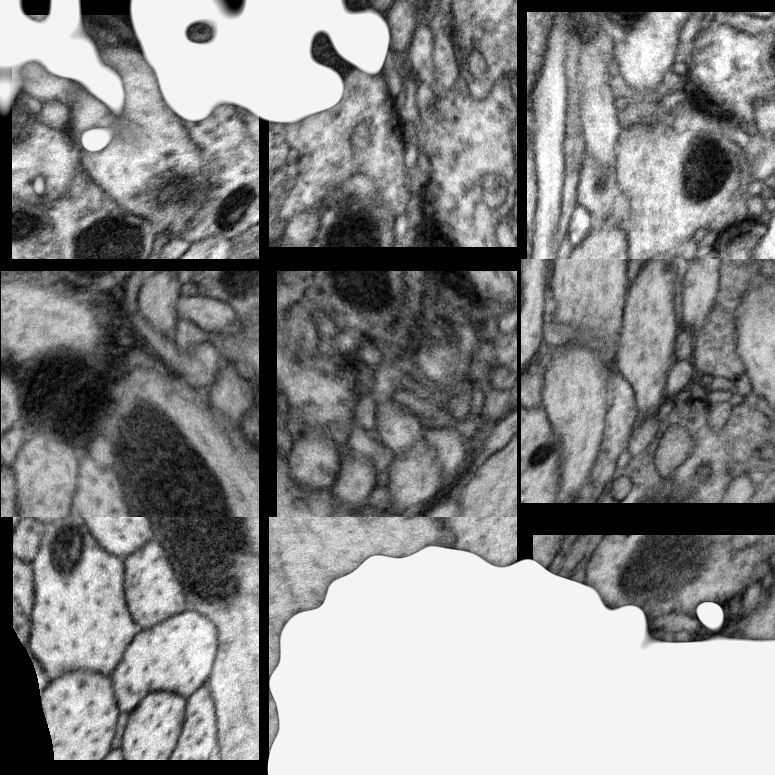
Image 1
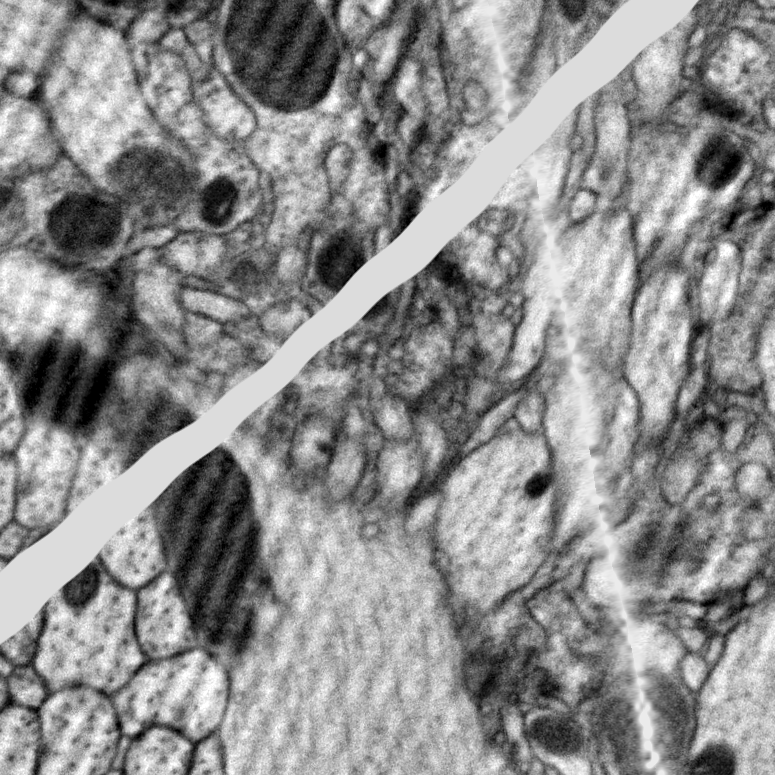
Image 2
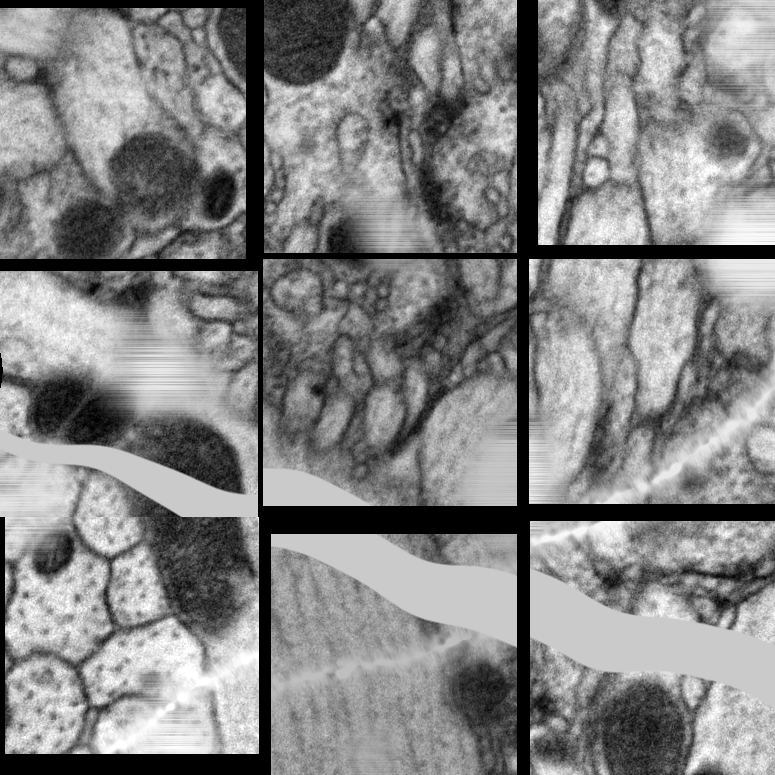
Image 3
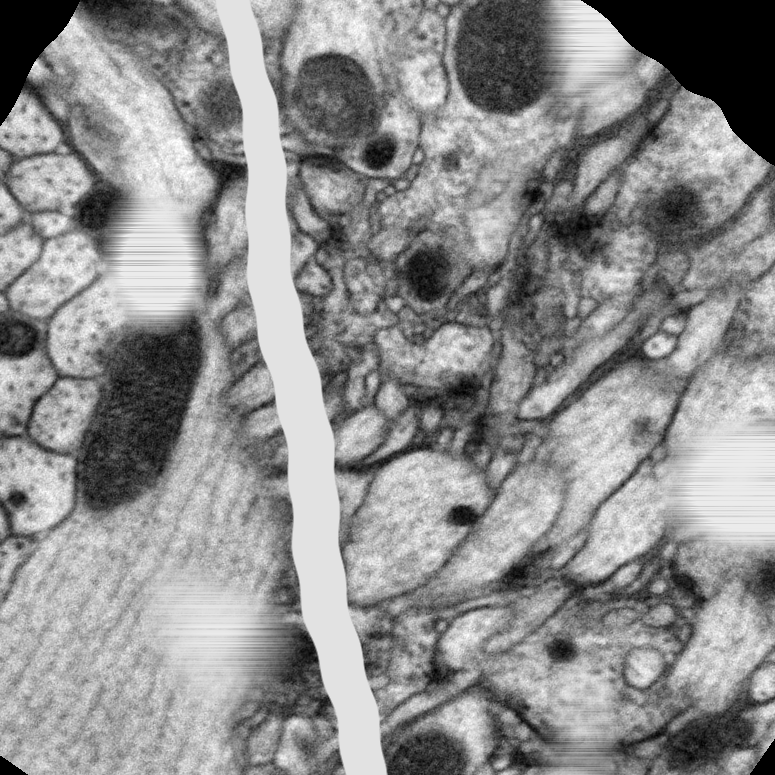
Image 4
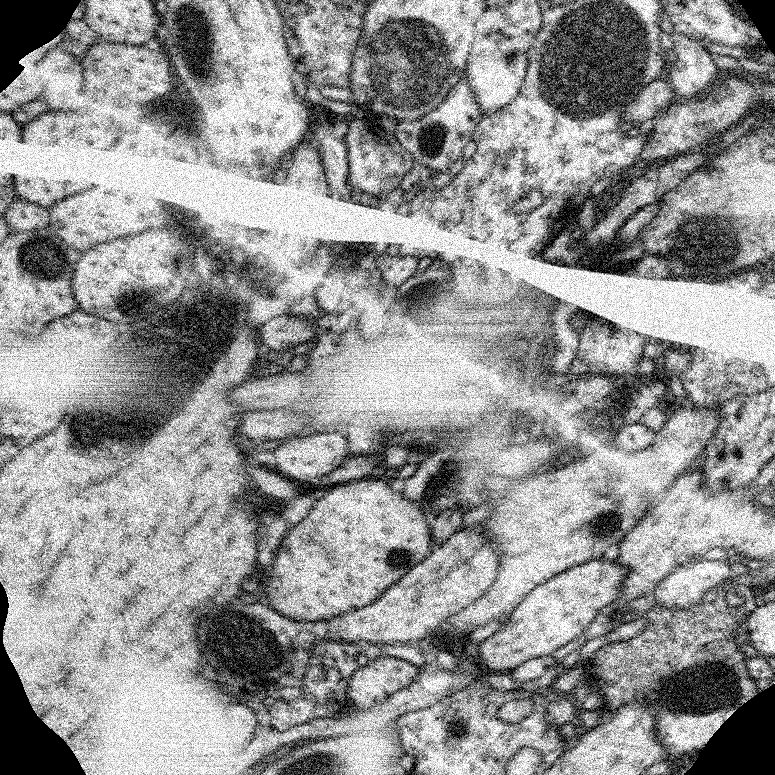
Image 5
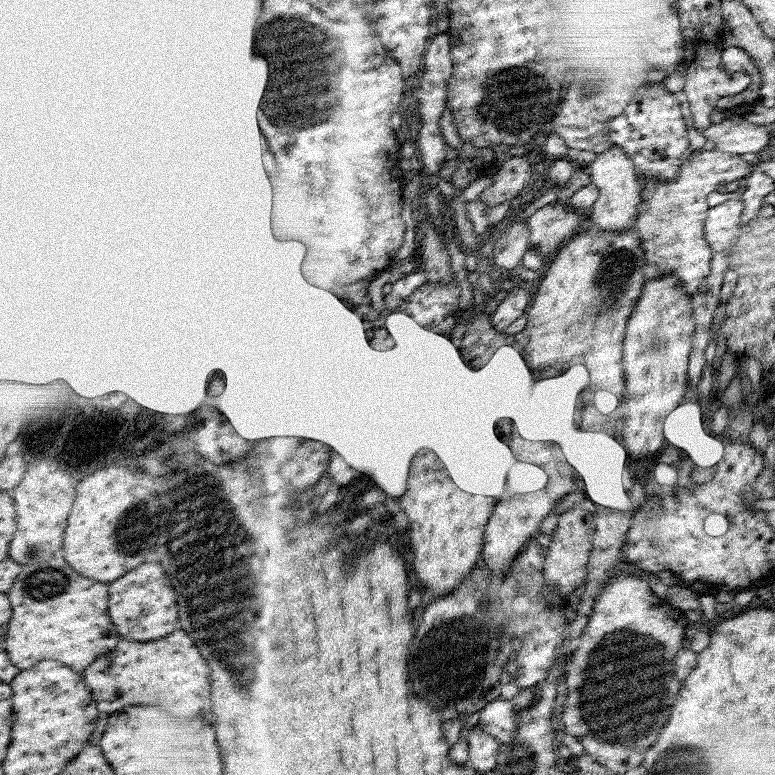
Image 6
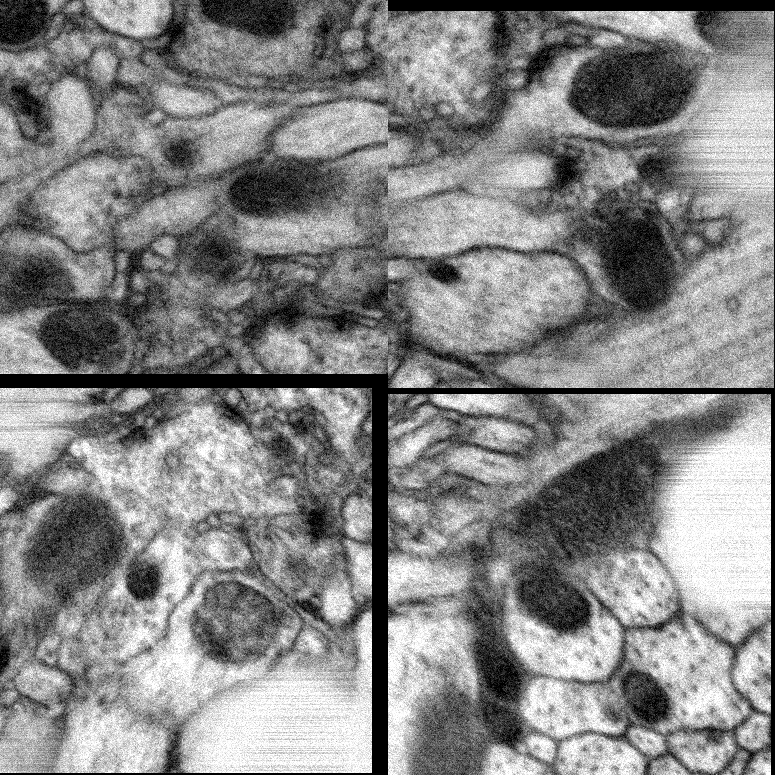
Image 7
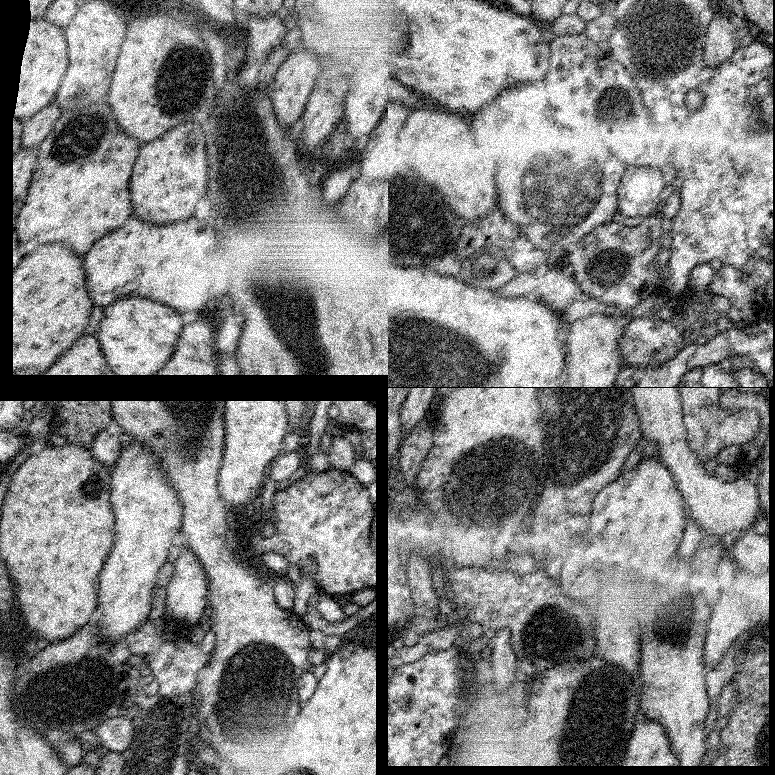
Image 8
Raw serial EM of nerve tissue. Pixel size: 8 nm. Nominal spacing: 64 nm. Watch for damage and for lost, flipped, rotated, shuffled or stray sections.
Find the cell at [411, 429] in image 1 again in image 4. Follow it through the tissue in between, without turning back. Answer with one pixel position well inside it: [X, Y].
[391, 400]

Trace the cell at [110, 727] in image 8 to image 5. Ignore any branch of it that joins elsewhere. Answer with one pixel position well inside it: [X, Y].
[241, 723]

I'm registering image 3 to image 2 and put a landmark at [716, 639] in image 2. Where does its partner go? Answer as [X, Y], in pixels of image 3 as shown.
[727, 607]

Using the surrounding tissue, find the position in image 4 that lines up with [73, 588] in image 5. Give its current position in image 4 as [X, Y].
[108, 661]

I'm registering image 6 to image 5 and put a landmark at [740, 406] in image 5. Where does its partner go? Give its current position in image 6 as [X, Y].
[623, 120]

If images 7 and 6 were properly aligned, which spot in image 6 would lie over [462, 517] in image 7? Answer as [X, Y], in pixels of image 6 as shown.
[230, 451]

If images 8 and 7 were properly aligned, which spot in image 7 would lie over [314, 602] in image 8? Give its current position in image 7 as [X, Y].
[512, 48]

